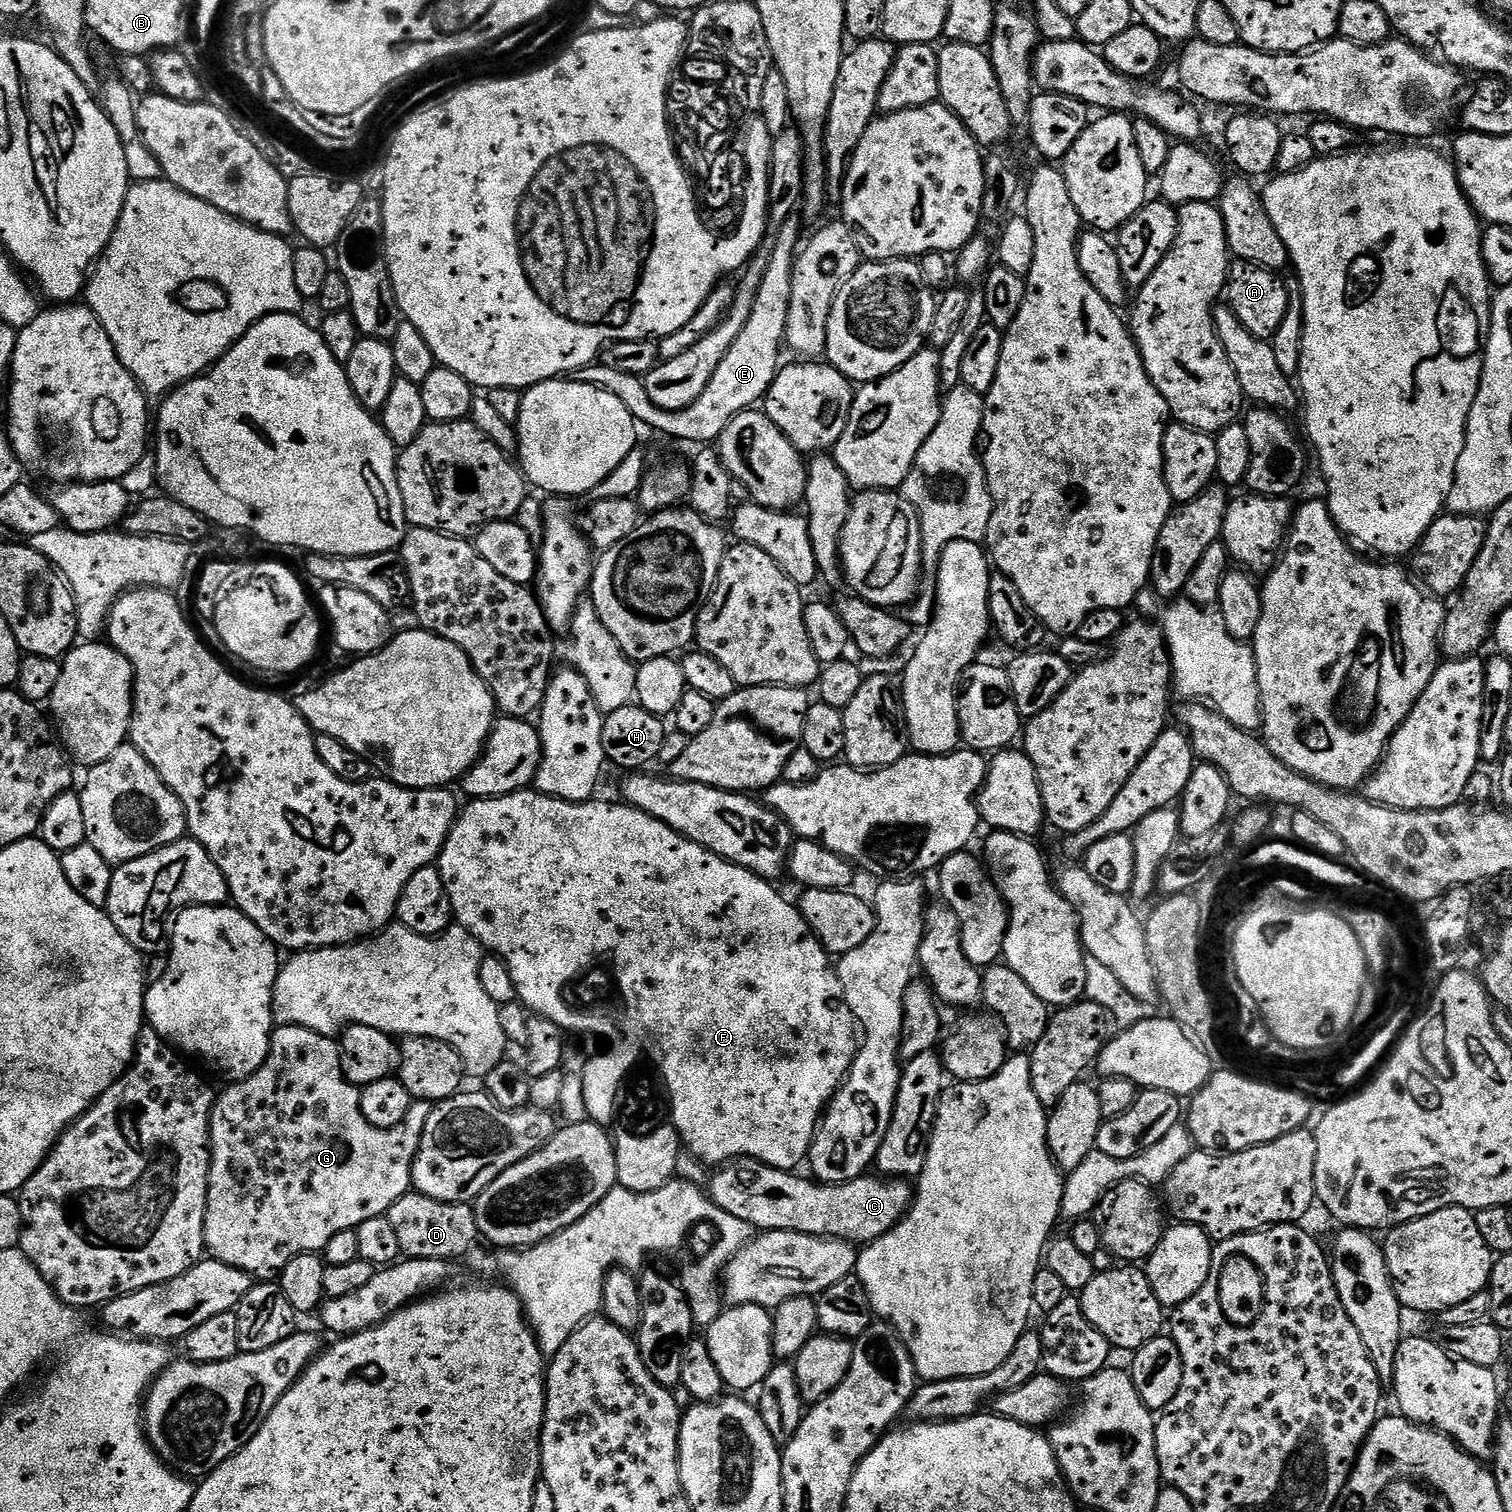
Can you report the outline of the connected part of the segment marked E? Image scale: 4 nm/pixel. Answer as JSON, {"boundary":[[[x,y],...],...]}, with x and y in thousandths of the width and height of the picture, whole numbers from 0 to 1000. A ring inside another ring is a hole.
{"boundary":[[[524,142],[521,146],[513,153],[514,156],[511,161],[509,173],[501,190],[500,199],[496,205],[496,210],[493,210],[493,216],[491,216],[491,221],[483,228],[479,237],[476,240],[472,250],[455,270],[441,271],[435,269],[427,261],[425,251],[419,247],[412,247],[405,243],[392,239],[378,247],[377,251],[383,254],[393,255],[396,258],[401,258],[401,261],[406,261],[411,269],[417,271],[424,281],[433,285],[440,287],[454,292],[461,294],[473,293],[478,284],[482,281],[489,273],[498,271],[507,261],[516,244],[516,230],[518,231],[520,221],[520,210],[522,208],[522,194],[524,194],[524,182],[526,176],[528,165],[530,163],[528,142]],[[501,266],[501,267],[499,267]]]}

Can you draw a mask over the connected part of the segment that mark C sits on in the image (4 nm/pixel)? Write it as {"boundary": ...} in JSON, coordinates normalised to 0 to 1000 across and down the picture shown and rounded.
{"boundary":[[[491,765],[476,771],[470,776],[467,788],[477,802],[491,806],[491,808],[503,815],[550,817],[567,824],[583,819],[598,806],[604,793],[604,784],[598,779],[572,776],[559,783],[544,783],[534,777],[526,777],[529,776]]]}

